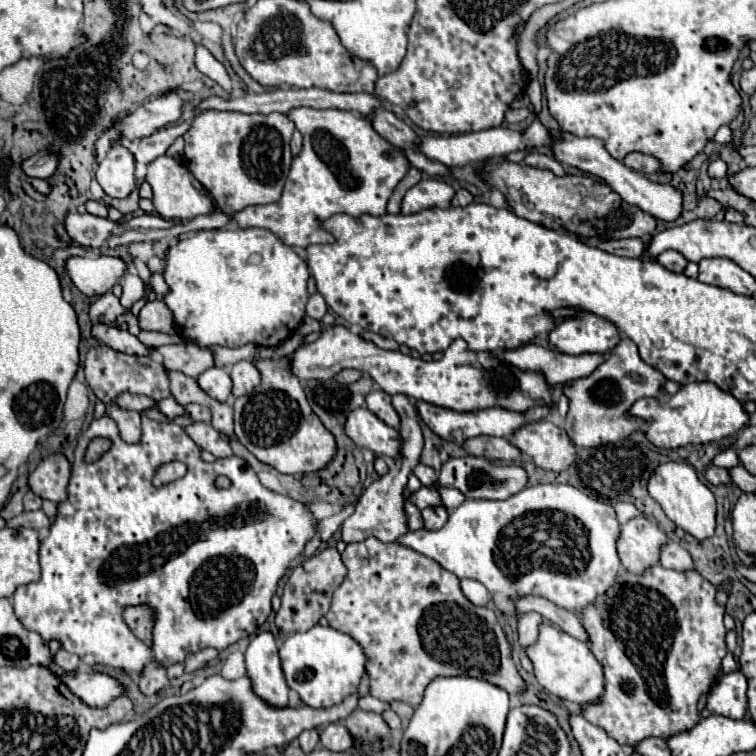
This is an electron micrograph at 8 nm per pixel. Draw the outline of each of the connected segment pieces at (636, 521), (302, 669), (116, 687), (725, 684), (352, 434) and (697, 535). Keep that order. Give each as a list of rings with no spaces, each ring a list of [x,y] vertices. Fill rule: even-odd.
[[[634,517],[622,525],[618,553],[624,569],[642,575],[660,561],[660,551],[668,543],[668,535],[650,519]]]
[[[322,625],[290,635],[280,647],[280,659],[288,687],[298,691],[302,703],[316,709],[332,707],[352,695],[366,671],[366,655],[360,643],[346,633]]]
[[[78,669],[74,673],[64,673],[62,681],[90,707],[104,707],[124,693],[124,687],[106,673],[88,673]]]
[[[740,669],[732,673],[718,671],[714,683],[710,685],[710,693],[706,699],[706,709],[710,713],[726,715],[732,719],[742,719],[746,715],[746,677]]]
[[[354,409],[348,415],[346,421],[346,433],[348,437],[358,445],[370,449],[374,455],[386,455],[386,457],[402,457],[402,437],[396,429],[388,427],[384,421],[380,421],[372,411],[368,409]]]
[[[668,461],[668,463],[660,465],[648,481],[648,493],[650,493],[650,497],[654,497],[662,505],[668,519],[676,527],[680,527],[688,535],[692,535],[698,543],[702,543],[702,541],[706,541],[708,537],[714,535],[714,529],[716,529],[716,501],[714,501],[714,495],[698,479],[696,471],[686,461],[680,461],[680,463]]]

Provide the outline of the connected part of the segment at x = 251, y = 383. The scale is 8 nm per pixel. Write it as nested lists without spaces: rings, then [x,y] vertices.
[[[238,361],[236,365],[232,365],[230,377],[234,383],[234,387],[232,387],[234,397],[248,395],[248,393],[252,393],[254,387],[260,385],[260,373],[250,361]]]

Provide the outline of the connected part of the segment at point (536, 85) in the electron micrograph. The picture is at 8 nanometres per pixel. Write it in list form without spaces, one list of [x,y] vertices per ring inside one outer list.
[[[533,79],[526,89],[526,95],[529,97],[531,104],[533,104],[535,113],[540,112],[542,108],[542,88],[538,80]]]

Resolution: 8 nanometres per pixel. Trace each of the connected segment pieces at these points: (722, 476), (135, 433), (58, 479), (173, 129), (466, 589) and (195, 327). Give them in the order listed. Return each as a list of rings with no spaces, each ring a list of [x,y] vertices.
[[[710,465],[706,469],[706,479],[712,483],[712,485],[728,485],[732,481],[728,469],[722,469],[722,467],[714,467]]]
[[[106,405],[106,415],[116,421],[120,429],[120,437],[128,443],[140,441],[140,413],[138,411],[124,411],[116,409],[114,405]]]
[[[52,453],[38,463],[38,467],[30,473],[30,489],[54,503],[64,501],[66,487],[70,479],[70,463],[62,453]]]
[[[186,121],[158,129],[156,133],[152,133],[150,137],[144,137],[138,143],[138,147],[134,149],[134,159],[144,165],[152,163],[156,157],[164,155],[168,151],[168,147],[176,141],[176,137],[182,137],[188,129],[190,129],[190,123],[186,123]]]
[[[462,579],[460,581],[460,587],[462,587],[462,593],[474,603],[474,605],[486,605],[490,601],[490,593],[488,589],[476,581],[476,579]]]
[[[232,229],[232,231],[200,231],[194,237],[186,237],[180,239],[174,247],[168,249],[166,253],[166,269],[164,269],[164,279],[170,287],[170,293],[164,297],[164,303],[172,309],[174,319],[178,329],[182,331],[184,337],[196,339],[200,347],[208,347],[208,345],[224,345],[224,347],[240,347],[246,343],[254,343],[260,347],[276,347],[280,345],[284,339],[288,339],[292,335],[292,329],[296,331],[302,317],[304,317],[304,307],[308,301],[308,291],[306,291],[306,283],[308,283],[310,271],[306,261],[296,255],[288,245],[284,245],[276,235],[268,233],[268,229]]]

